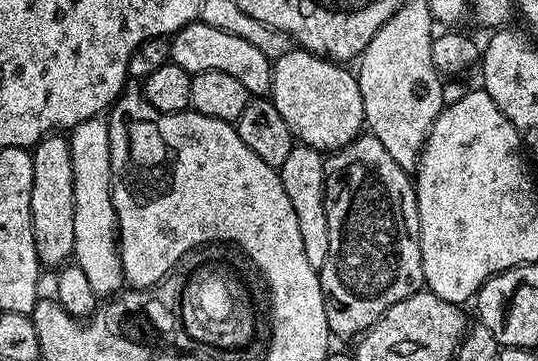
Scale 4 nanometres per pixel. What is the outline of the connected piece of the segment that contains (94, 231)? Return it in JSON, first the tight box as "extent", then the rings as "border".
{"extent":[68,115,126,294],"border":[[[103,115],[92,116],[71,129],[68,158],[74,166],[74,263],[85,272],[90,290],[115,294],[125,287],[126,281],[120,265],[116,211],[112,201],[110,130]]]}

